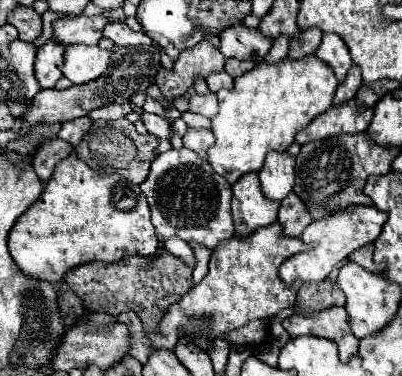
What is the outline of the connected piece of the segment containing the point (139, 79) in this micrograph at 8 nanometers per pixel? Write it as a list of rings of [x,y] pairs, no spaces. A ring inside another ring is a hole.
[[[154,45],[114,47],[110,55],[110,65],[98,79],[82,83],[82,85],[72,85],[64,91],[40,89],[30,109],[22,115],[22,119],[28,127],[34,127],[38,123],[52,125],[52,123],[66,123],[78,117],[86,117],[90,111],[98,107],[104,107],[110,103],[122,103],[122,99],[130,99],[136,93],[146,93],[148,85],[154,83],[154,77],[158,71],[160,71],[160,51]]]

